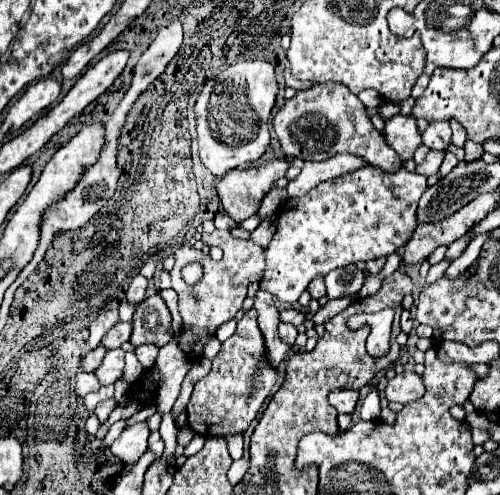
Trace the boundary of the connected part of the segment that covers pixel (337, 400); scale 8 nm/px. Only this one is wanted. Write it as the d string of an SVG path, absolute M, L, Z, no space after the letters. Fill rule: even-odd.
M334 389L328 395L328 401L338 413L352 413L358 401L358 391L354 389Z

